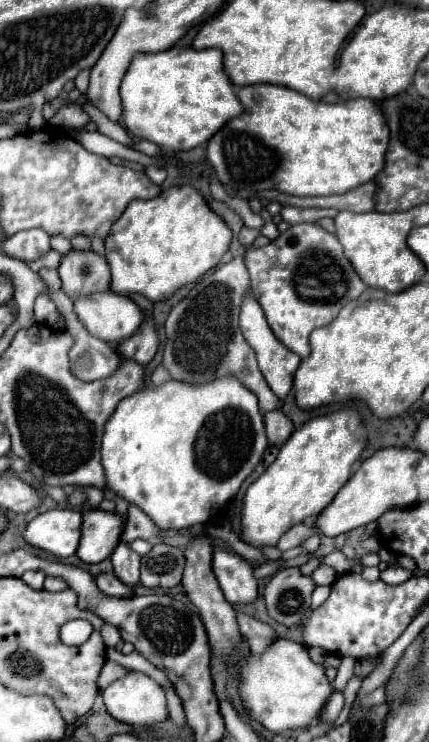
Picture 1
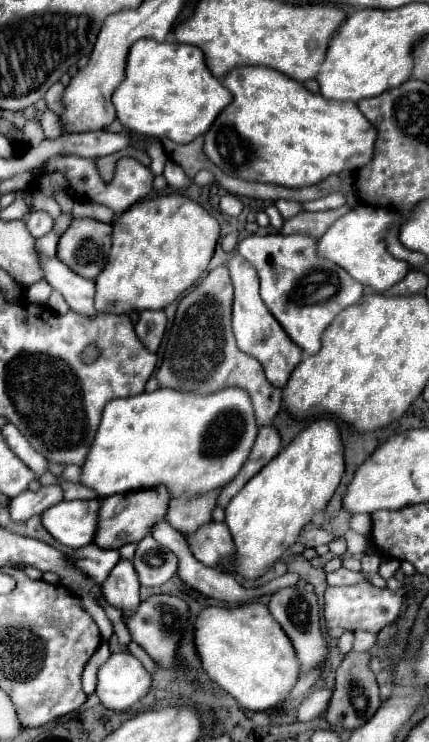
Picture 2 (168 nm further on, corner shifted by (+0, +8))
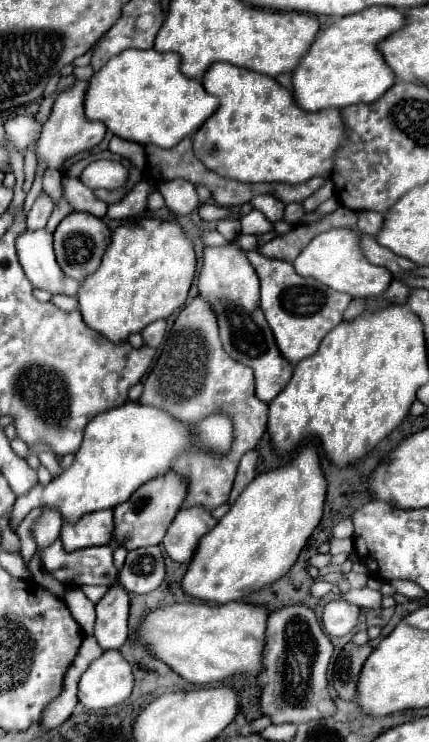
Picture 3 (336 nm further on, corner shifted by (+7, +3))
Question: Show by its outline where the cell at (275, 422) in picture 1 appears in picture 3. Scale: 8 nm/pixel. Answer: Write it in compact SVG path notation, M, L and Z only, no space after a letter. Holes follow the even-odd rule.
M247 452L241 462L239 462L239 470L237 470L237 478L235 478L235 484L233 484L233 490L229 494L229 502L233 504L239 494L243 492L243 488L255 478L255 464L257 464L257 452Z

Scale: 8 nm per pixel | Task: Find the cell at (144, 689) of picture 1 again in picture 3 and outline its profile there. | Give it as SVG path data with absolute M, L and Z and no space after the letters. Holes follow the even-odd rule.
M107 650L89 664L79 680L79 704L105 710L123 704L133 688L133 672L119 650Z

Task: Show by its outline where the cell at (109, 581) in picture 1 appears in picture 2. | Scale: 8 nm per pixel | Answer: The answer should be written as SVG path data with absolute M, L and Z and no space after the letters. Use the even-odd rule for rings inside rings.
M86 545L84 549L78 549L74 555L68 555L86 575L90 575L96 583L104 583L112 571L112 567L118 563L120 553L112 549L100 549L96 545Z

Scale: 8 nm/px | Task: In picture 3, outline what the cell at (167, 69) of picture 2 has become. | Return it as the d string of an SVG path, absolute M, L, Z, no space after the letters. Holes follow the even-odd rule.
M125 50L119 56L111 58L101 70L93 74L85 90L85 118L99 120L115 136L137 142L141 146L155 144L159 148L173 148L185 136L191 136L215 110L217 98L209 96L199 80L187 78L179 70L179 56L173 52L155 52L155 50Z

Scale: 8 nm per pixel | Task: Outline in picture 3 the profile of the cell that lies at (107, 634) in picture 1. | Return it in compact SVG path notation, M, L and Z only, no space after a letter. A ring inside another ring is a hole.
M69 588L65 596L67 608L77 620L77 624L83 628L85 634L93 634L93 620L95 620L95 606L93 602L81 592L81 588Z

